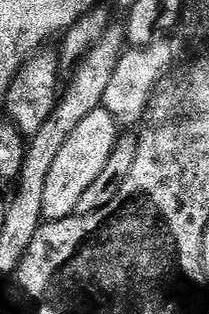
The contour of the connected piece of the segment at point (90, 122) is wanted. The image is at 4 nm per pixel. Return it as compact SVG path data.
M104 108L90 111L74 135L66 139L66 147L58 151L58 159L54 159L54 167L50 167L50 175L46 178L46 192L42 194L42 211L44 221L63 221L75 214L78 207L78 199L82 199L86 187L94 183L94 178L106 167L106 159L110 157L110 151L114 149L114 143L118 136L116 121Z

